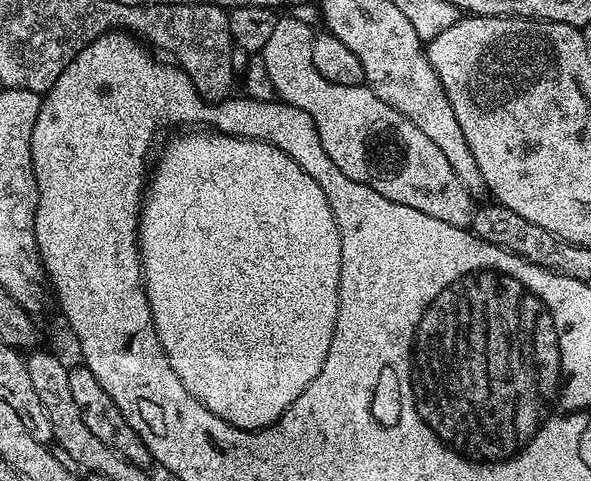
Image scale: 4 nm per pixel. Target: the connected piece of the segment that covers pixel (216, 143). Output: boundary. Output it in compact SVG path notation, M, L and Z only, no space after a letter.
M181 132L178 134L181 135L170 144L169 151L158 160L157 167L155 167L156 162L152 167L151 177L148 179L147 189L143 195L139 223L141 269L145 279L145 295L149 301L151 316L153 317L153 327L159 336L159 344L163 348L171 368L175 368L175 376L179 376L179 380L183 380L183 388L187 388L187 392L191 392L191 396L195 396L195 400L199 400L199 404L203 404L211 412L215 412L215 416L219 416L224 422L240 430L252 430L254 432L267 430L285 415L287 408L291 408L295 404L295 400L299 400L299 396L303 396L307 384L311 384L311 380L315 380L322 368L330 361L329 349L332 348L333 342L335 346L335 339L339 334L337 324L337 317L339 316L339 284L341 283L341 237L339 236L339 228L335 224L331 204L327 204L326 187L315 184L315 180L311 180L311 176L307 176L307 172L303 172L303 168L299 168L299 164L295 164L295 160L291 160L291 156L287 156L287 152L283 152L266 142L259 142L254 138L232 138L229 134L216 132Z

